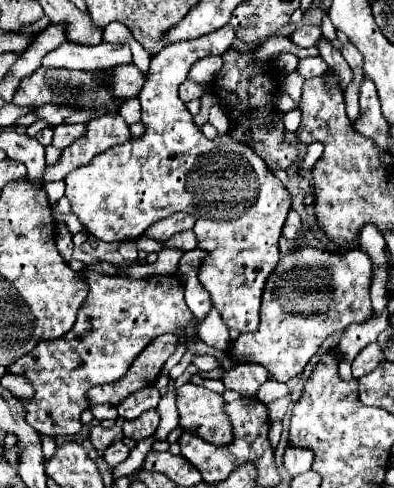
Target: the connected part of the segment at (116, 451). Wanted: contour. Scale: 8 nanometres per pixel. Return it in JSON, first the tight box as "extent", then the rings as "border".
{"extent":[105,441,127,465],"border":[[[113,441],[107,449],[105,449],[105,461],[109,463],[109,465],[117,465],[117,463],[121,463],[121,461],[125,461],[127,459],[127,445],[123,443],[123,441]]]}

